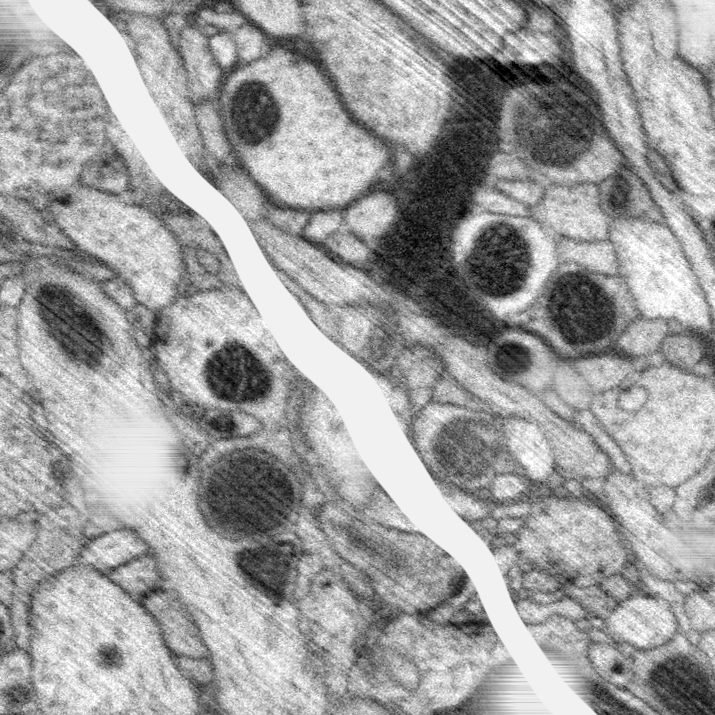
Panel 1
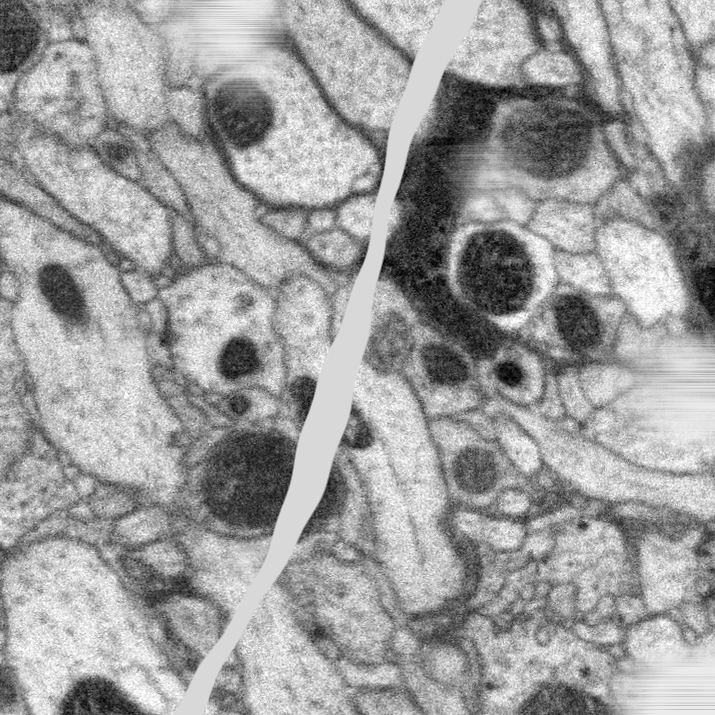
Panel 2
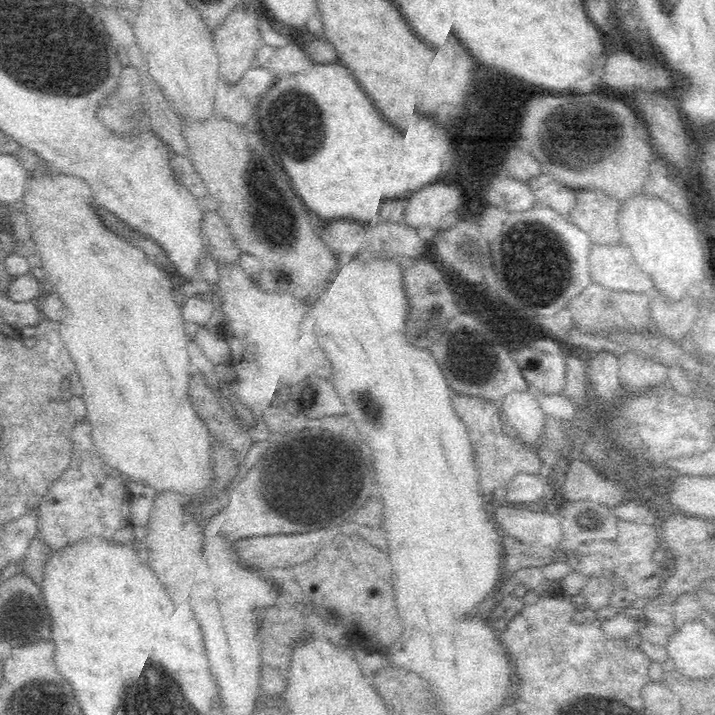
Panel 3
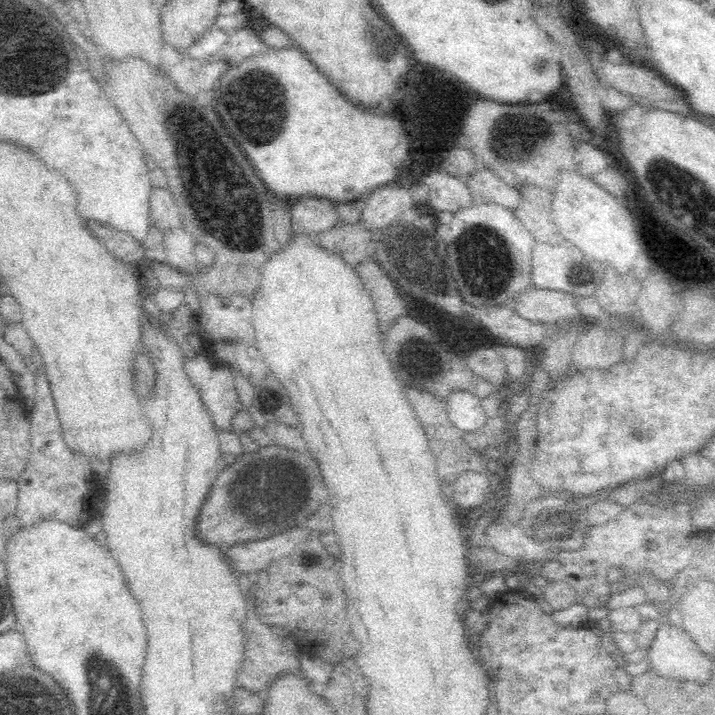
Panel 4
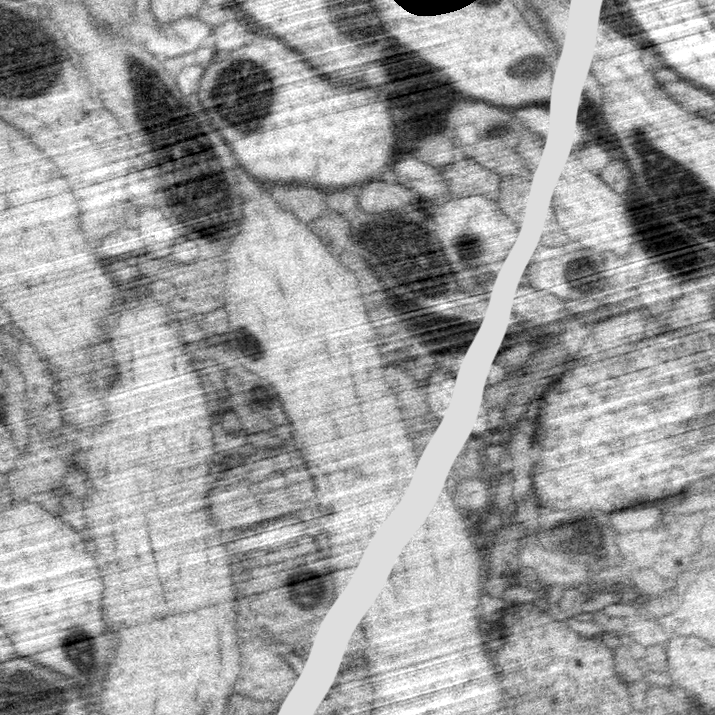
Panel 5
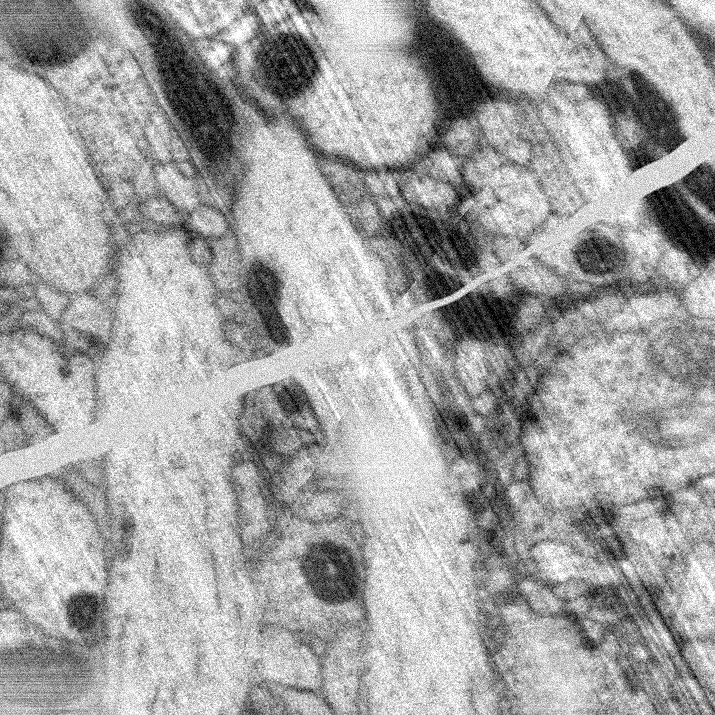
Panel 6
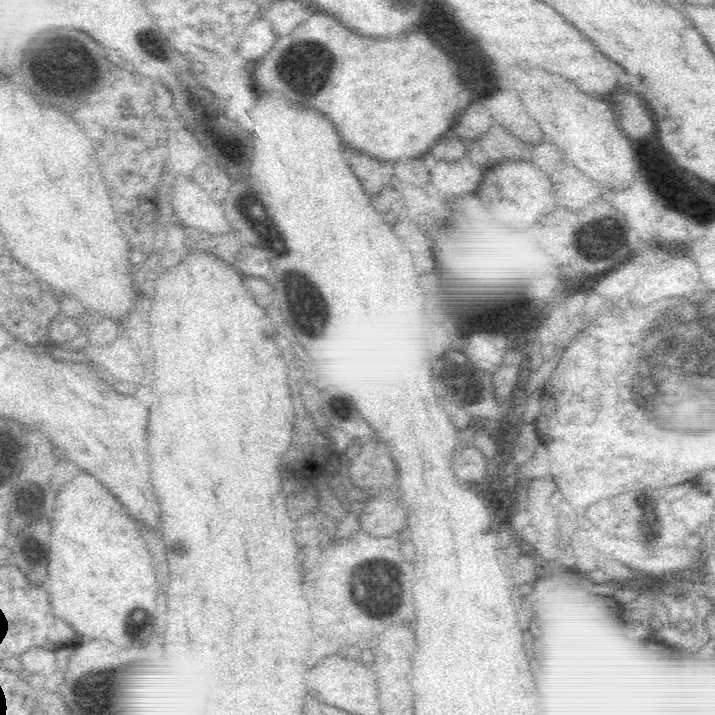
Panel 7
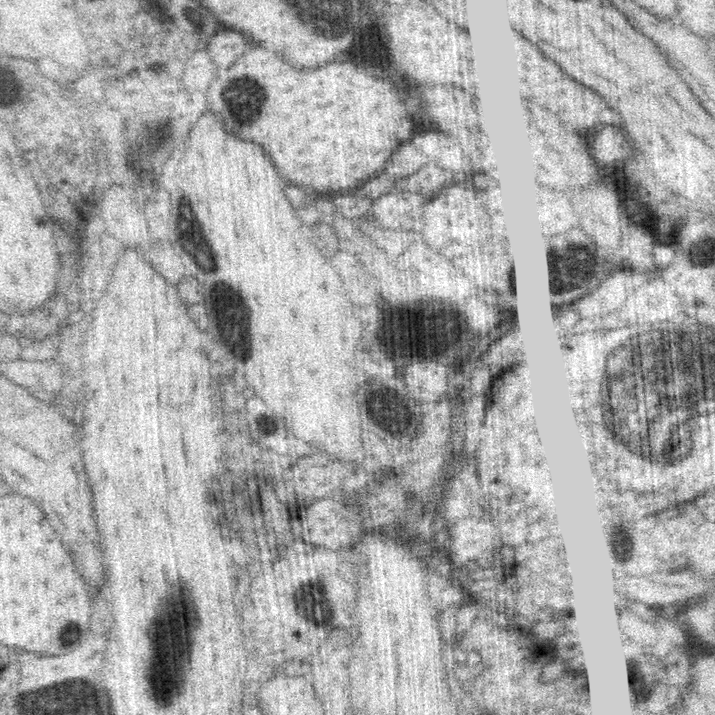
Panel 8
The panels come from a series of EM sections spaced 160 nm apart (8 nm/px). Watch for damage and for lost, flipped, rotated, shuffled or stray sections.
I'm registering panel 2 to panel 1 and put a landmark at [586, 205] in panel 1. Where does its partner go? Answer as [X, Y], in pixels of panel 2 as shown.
[584, 221]

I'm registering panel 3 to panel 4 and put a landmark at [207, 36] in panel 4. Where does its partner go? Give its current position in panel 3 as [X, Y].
[254, 49]

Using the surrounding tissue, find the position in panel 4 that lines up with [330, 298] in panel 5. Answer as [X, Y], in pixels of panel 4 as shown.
[346, 305]

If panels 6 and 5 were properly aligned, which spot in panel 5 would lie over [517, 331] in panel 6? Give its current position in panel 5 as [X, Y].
[506, 359]

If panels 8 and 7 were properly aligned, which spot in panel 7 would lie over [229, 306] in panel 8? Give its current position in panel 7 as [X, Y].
[300, 293]

